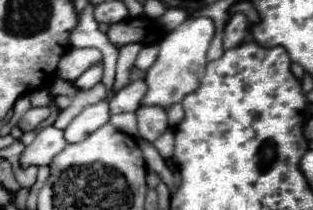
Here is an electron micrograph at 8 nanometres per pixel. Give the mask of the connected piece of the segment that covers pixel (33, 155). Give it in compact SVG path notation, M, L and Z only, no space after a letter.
M46 127L38 133L38 137L32 141L32 145L28 145L22 155L20 155L20 167L42 167L42 165L50 165L50 161L54 159L54 155L58 155L68 143L64 141L64 131L54 129L54 127Z

